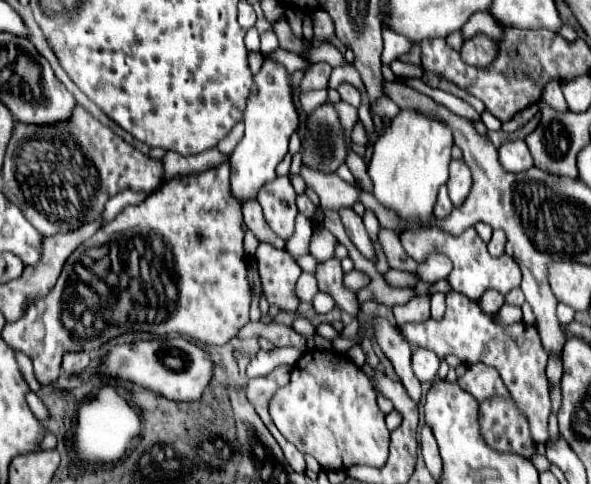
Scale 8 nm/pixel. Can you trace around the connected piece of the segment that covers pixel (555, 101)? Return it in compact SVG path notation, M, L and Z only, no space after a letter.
M548 82L546 88L544 88L544 94L542 94L542 100L546 104L550 104L550 108L558 108L558 110L570 110L566 100L564 100L564 94L560 90L560 82Z

